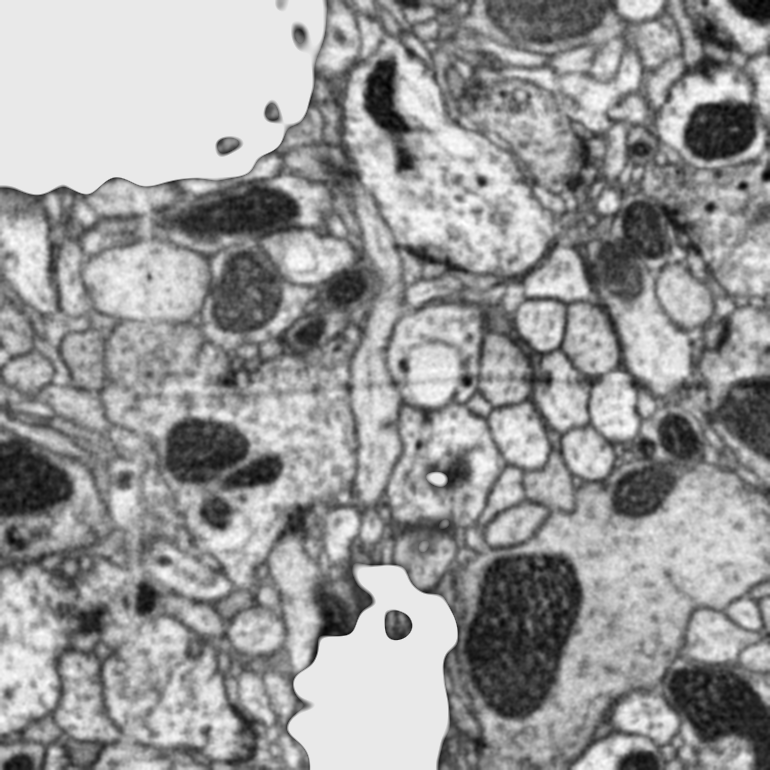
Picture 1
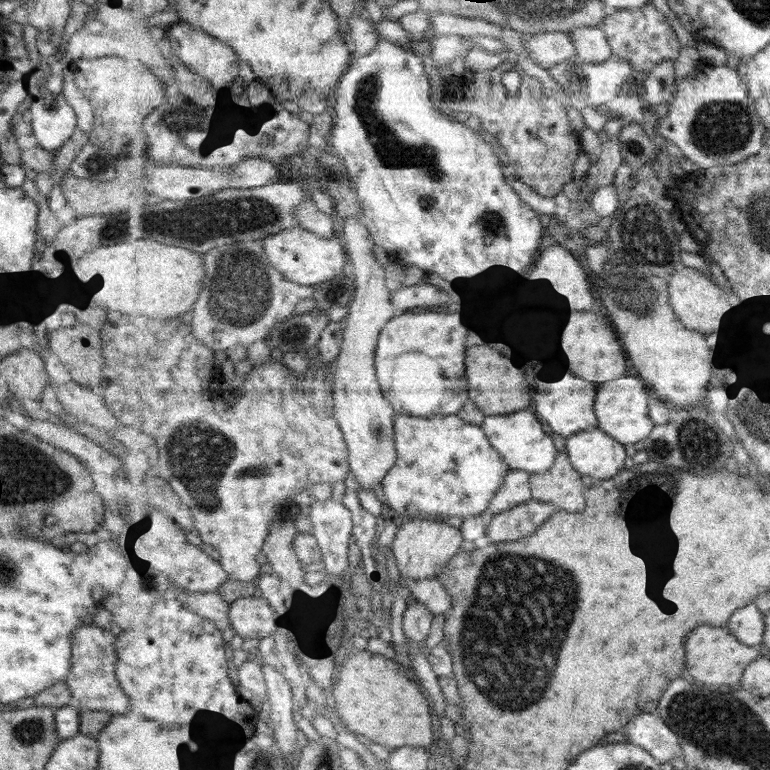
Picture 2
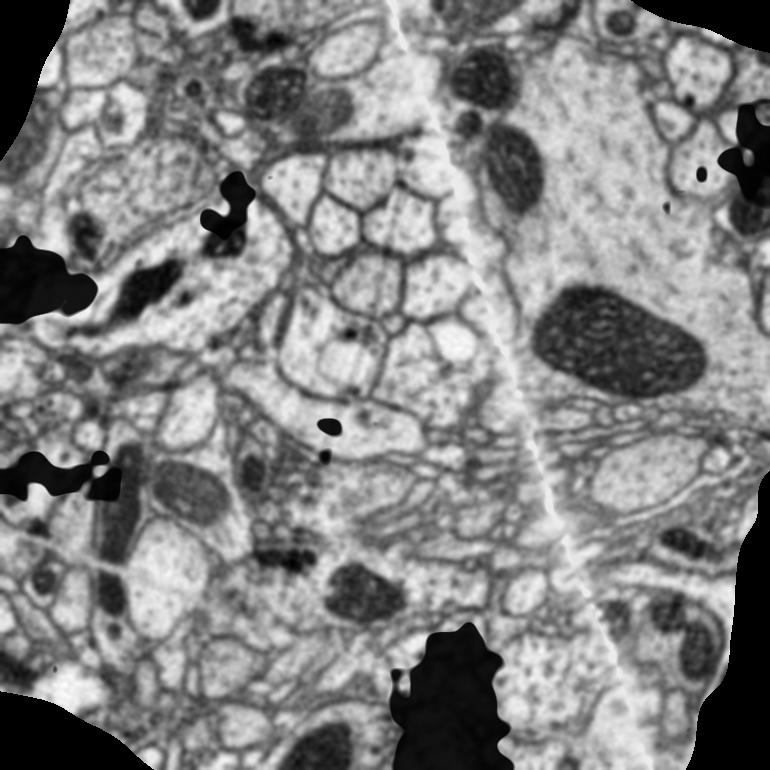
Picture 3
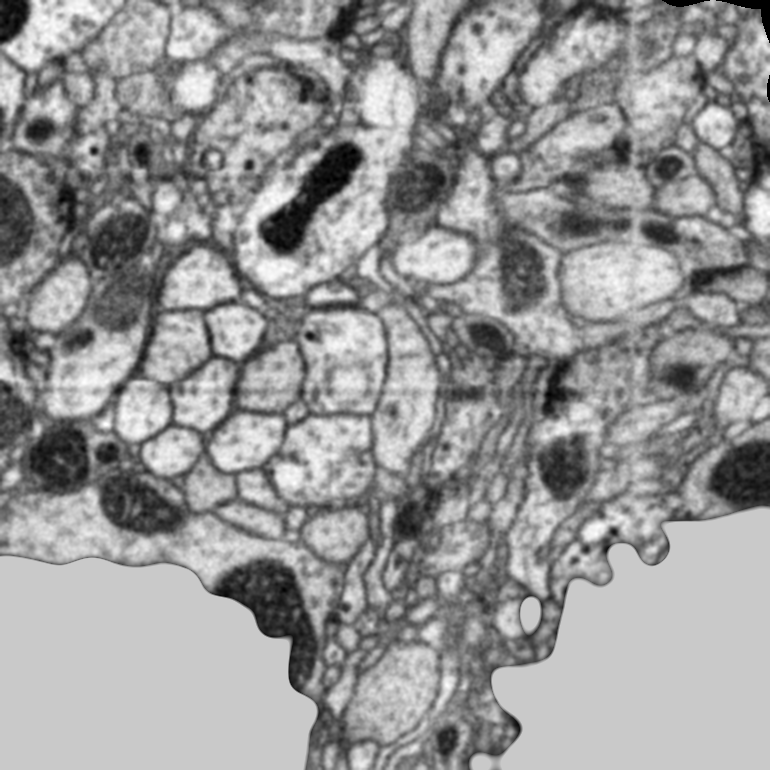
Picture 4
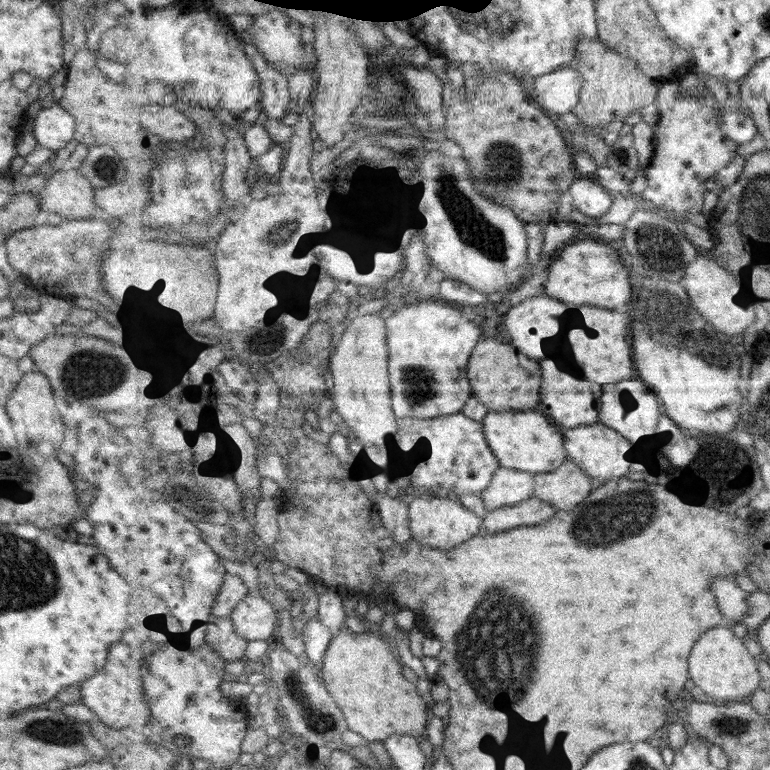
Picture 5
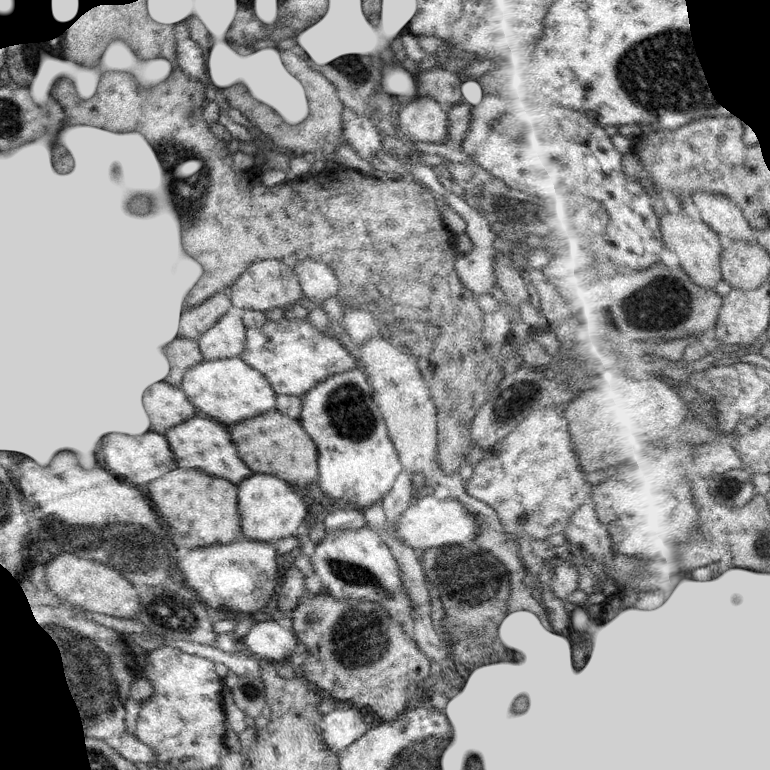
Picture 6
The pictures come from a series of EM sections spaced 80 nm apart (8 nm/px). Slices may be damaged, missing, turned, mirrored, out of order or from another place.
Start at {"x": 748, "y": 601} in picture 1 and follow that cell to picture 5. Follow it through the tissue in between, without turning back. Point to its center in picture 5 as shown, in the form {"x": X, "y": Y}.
{"x": 734, "y": 601}

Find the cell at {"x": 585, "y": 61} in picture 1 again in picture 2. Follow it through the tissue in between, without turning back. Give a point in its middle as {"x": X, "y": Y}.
{"x": 547, "y": 50}

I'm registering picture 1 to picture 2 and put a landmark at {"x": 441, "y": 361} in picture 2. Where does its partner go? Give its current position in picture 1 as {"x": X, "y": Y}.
{"x": 459, "y": 350}

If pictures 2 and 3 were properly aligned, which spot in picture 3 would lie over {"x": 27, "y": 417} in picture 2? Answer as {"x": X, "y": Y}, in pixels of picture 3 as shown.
{"x": 271, "y": 736}

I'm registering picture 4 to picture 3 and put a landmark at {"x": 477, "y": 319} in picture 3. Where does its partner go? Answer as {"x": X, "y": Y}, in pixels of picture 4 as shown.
{"x": 260, "y": 486}

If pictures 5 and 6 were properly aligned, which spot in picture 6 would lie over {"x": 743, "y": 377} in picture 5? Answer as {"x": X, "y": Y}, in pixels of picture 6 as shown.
{"x": 37, "y": 520}

